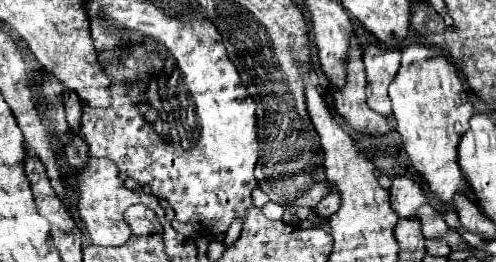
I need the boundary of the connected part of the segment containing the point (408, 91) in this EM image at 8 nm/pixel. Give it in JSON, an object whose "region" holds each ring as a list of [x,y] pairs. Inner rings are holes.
{"region":[[[419,43],[401,47],[401,67],[389,85],[393,117],[401,133],[405,153],[415,171],[423,175],[431,191],[445,203],[453,203],[455,193],[467,191],[467,181],[455,163],[459,135],[469,127],[473,103],[445,51]]]}

